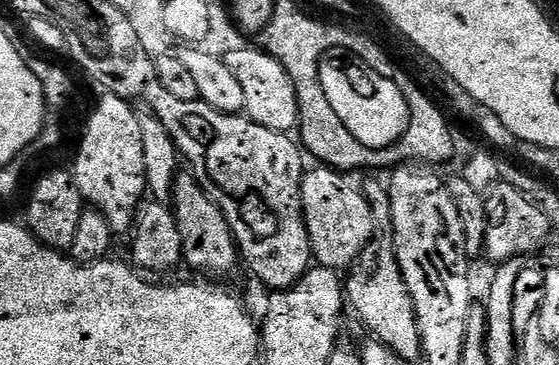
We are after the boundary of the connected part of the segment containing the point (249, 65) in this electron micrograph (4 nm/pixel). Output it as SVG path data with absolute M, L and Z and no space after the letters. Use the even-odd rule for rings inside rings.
M259 47L231 52L223 58L226 67L234 71L239 85L242 86L247 116L270 131L291 134L298 125L298 106L296 106L296 88L292 86L287 71Z

